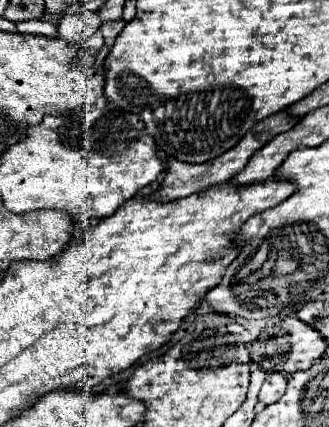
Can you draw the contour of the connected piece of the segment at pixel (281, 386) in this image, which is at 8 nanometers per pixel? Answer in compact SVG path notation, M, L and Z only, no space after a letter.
M269 372L267 378L265 378L265 384L259 392L259 402L263 404L275 404L279 402L279 398L285 394L285 376L283 374L277 374L277 372Z

